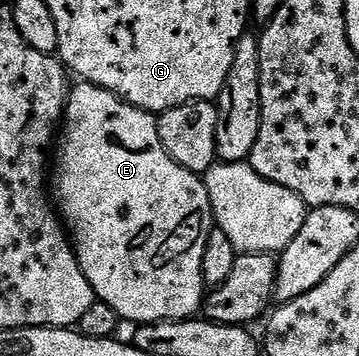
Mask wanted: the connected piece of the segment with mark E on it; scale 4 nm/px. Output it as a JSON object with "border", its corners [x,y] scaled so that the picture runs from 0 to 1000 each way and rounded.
{"border":[[[226,230],[217,239],[217,247],[212,239],[195,256],[192,281],[181,292],[175,357],[153,404],[153,447],[142,461],[142,551],[212,705],[220,747],[242,792],[253,792],[259,829],[279,851],[309,860],[309,871],[320,871],[320,882],[340,902],[362,899],[370,916],[443,910],[468,899],[535,899],[563,874],[577,829],[577,801],[565,781],[565,702],[577,691],[582,654],[599,638],[593,581],[571,531],[571,508],[552,486],[499,466],[460,430],[437,362],[437,326],[429,317],[401,315],[393,303],[365,298],[320,264],[262,236]]]}

